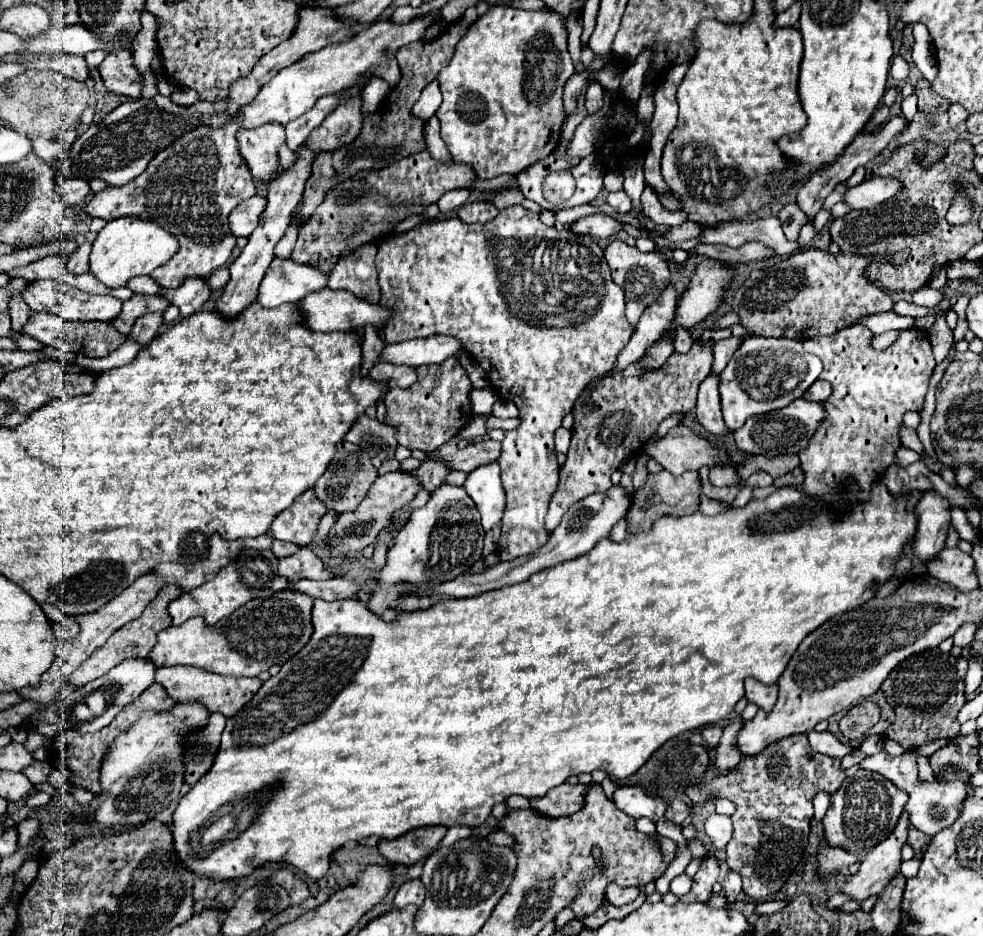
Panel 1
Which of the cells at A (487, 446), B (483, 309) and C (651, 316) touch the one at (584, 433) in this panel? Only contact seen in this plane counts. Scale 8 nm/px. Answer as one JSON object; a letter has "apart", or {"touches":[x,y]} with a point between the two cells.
{"A":"apart","B":{"touches":[550,500]},"C":{"touches":[625,367]}}

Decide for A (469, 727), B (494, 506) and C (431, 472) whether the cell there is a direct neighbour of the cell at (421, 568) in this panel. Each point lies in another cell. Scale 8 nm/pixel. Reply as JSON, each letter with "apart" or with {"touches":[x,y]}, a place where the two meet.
{"A":{"touches":[371,611]},"B":{"touches":[475,506]},"C":{"touches":[437,487]}}

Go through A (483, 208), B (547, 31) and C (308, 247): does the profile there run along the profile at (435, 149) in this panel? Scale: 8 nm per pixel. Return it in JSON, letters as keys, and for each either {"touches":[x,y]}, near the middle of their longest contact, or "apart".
{"A":"apart","B":{"touches":[441,138]},"C":{"touches":[436,159]}}

